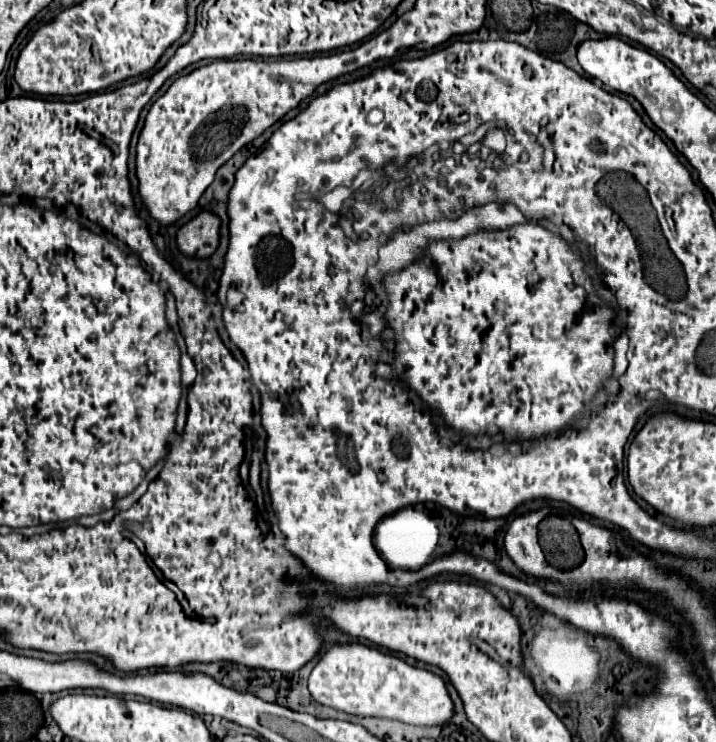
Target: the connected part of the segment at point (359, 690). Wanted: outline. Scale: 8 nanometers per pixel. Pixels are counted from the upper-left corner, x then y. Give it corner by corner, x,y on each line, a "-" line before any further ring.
358,643
332,645
312,669
308,687
318,703
358,717
384,717
410,725
442,725
454,715
454,705
442,677

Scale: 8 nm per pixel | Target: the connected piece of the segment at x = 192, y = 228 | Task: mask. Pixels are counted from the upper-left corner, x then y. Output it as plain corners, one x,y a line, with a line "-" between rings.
210,211
198,213
178,231
178,249
188,257
210,257
220,243
220,217

